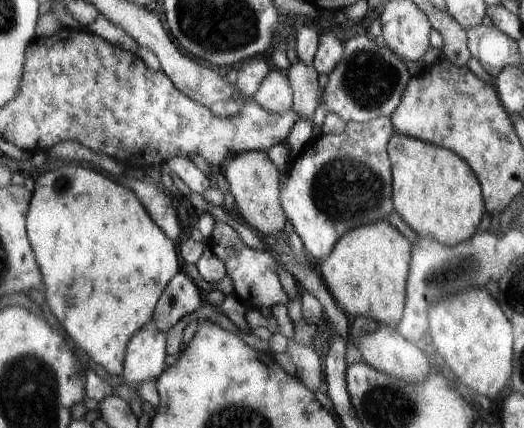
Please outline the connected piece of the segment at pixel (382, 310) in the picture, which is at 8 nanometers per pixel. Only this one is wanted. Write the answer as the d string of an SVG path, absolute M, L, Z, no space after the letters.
M385 220L362 225L343 235L334 254L324 260L321 268L340 309L355 317L367 315L377 321L377 327L396 328L402 321L406 300L411 248L407 238Z

